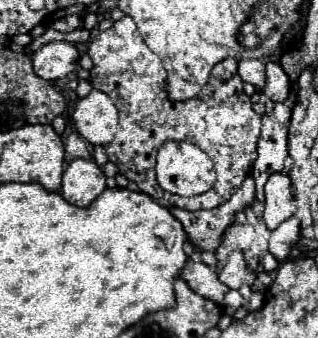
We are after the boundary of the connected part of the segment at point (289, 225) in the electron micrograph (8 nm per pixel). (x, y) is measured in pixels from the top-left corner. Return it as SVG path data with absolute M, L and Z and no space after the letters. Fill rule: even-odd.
M292 216L292 218L284 220L276 230L272 230L270 242L268 242L268 252L278 262L284 262L290 256L290 252L298 240L300 240L300 222L296 216Z

